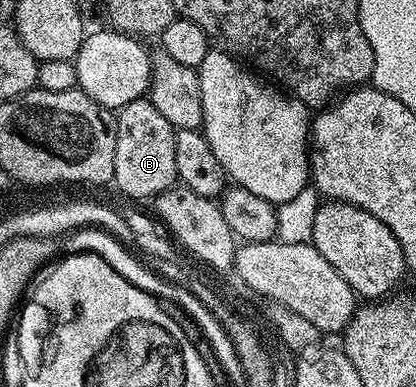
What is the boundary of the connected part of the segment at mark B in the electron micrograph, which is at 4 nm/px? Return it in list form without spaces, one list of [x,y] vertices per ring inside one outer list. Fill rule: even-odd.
[[[141,98],[122,106],[115,113],[116,145],[114,146],[114,185],[132,200],[148,200],[162,195],[177,183],[174,166],[176,129],[154,110],[151,99]]]

